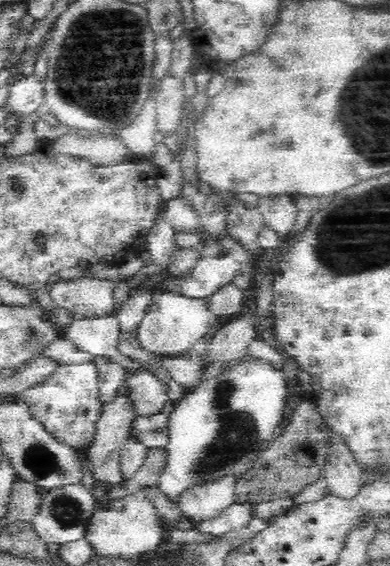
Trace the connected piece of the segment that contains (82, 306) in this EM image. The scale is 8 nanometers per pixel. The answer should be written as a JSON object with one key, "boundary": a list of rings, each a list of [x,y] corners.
{"boundary":[[[94,277],[60,279],[52,284],[48,297],[50,305],[68,311],[74,320],[103,317],[114,312],[114,281]]]}

